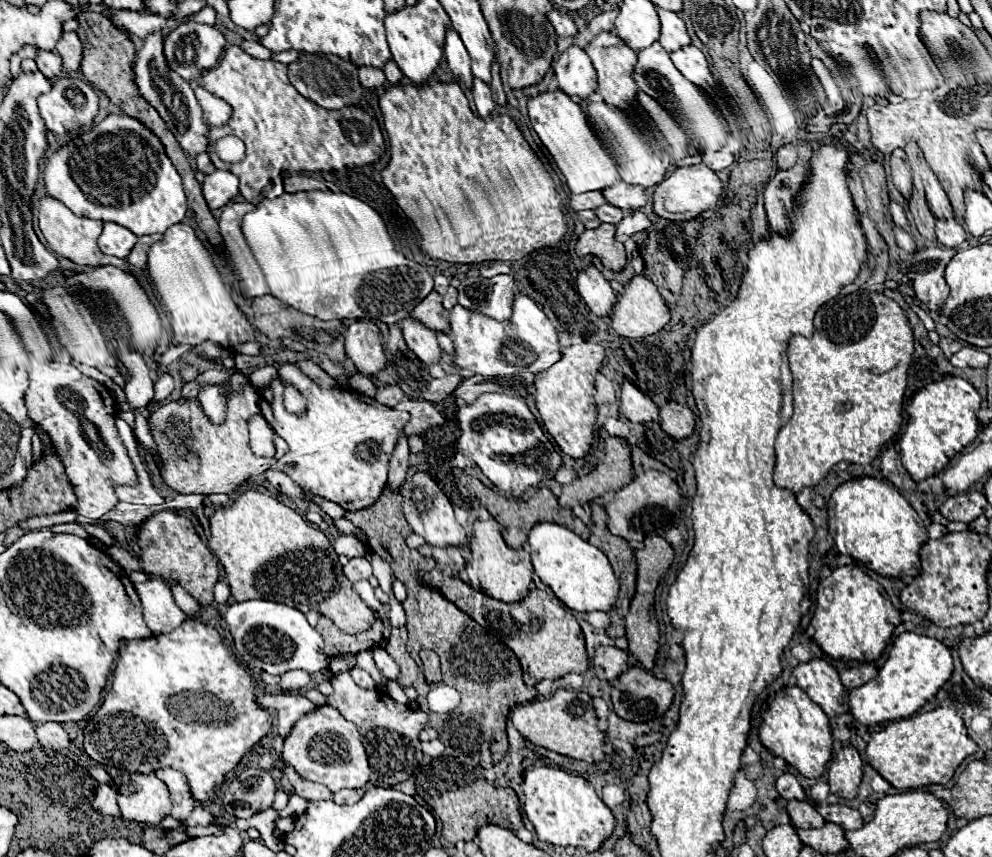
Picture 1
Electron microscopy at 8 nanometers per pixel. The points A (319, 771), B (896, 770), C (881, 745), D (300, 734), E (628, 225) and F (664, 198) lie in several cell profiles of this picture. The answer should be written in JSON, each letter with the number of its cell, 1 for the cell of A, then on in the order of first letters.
{"A":1,"B":2,"C":2,"D":1,"E":3,"F":4}

